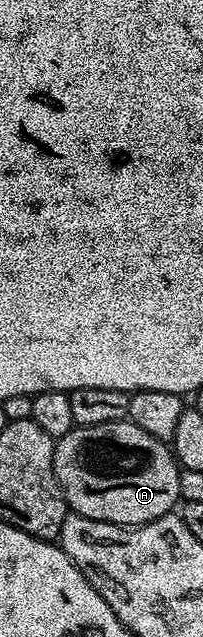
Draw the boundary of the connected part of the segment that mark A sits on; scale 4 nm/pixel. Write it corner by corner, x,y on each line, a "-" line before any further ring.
129,419
81,425
69,430
64,437
55,441
53,467
57,483
61,487
64,499
67,500
68,510
94,521
128,527
144,525
172,512
181,501
181,466
175,460
172,446
168,442
158,441
153,435
149,435
149,431
141,431
141,427
137,427

